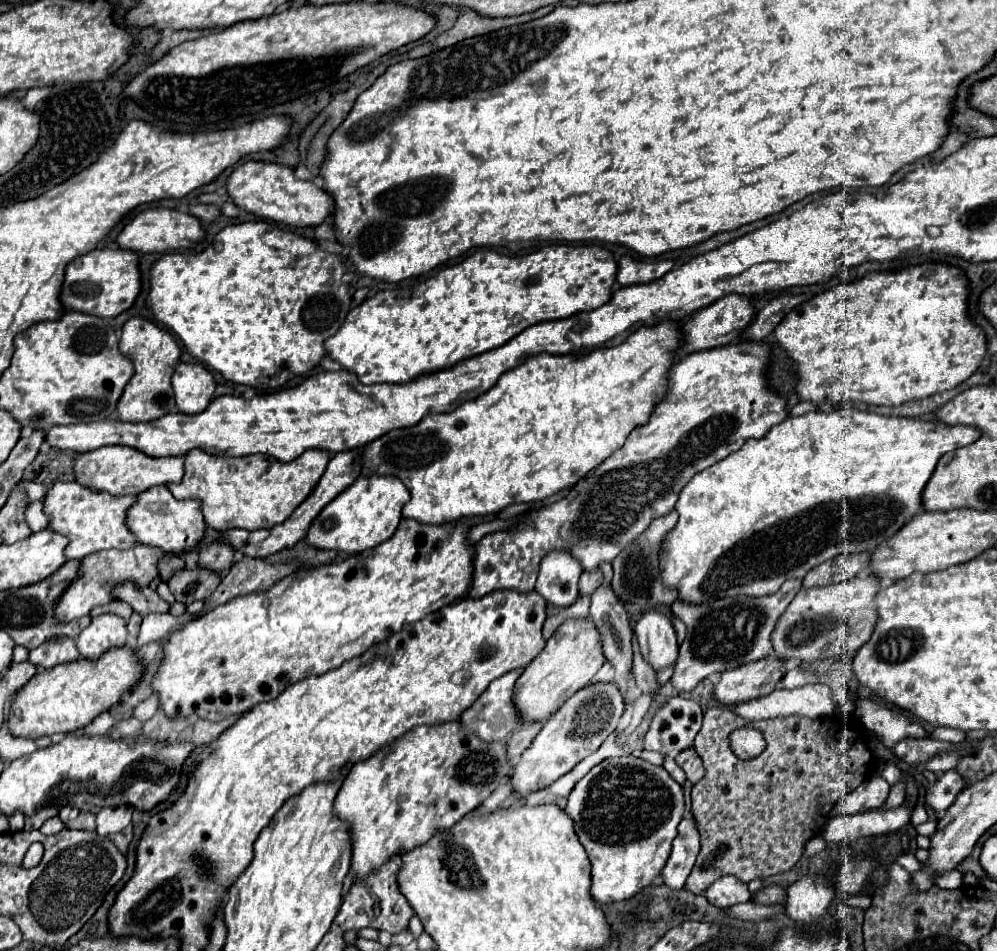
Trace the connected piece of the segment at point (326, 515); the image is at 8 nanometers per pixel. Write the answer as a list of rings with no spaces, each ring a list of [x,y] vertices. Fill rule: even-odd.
[[[378,474],[358,476],[352,486],[348,486],[328,506],[324,506],[324,510],[318,514],[318,518],[308,530],[306,542],[316,548],[334,548],[344,550],[348,554],[374,548],[396,532],[398,522],[402,518],[402,506],[408,500],[410,492],[400,482],[400,478]]]

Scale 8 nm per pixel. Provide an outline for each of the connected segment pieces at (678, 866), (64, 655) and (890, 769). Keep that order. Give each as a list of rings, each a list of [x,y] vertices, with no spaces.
[[[682,820],[678,826],[678,836],[674,838],[670,858],[662,868],[662,884],[670,890],[680,890],[694,866],[696,854],[700,850],[700,836],[694,820]]]
[[[58,638],[52,642],[44,642],[38,648],[30,650],[30,662],[44,668],[54,668],[58,664],[74,662],[78,658],[80,654],[72,638]]]
[[[889,763],[881,775],[892,786],[899,782],[901,771],[894,763]]]

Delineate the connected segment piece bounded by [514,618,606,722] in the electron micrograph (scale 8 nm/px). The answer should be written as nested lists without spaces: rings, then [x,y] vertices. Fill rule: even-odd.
[[[568,618],[546,642],[544,652],[538,654],[526,668],[522,678],[516,682],[514,702],[524,722],[544,720],[552,716],[576,690],[584,688],[598,668],[606,662],[602,652],[600,634],[592,618]]]

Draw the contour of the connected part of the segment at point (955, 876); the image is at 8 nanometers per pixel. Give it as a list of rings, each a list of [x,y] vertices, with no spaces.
[[[952,870],[952,872],[942,872],[936,880],[936,886],[938,888],[944,888],[944,890],[950,890],[950,888],[960,888],[962,886],[962,874],[958,870]]]

